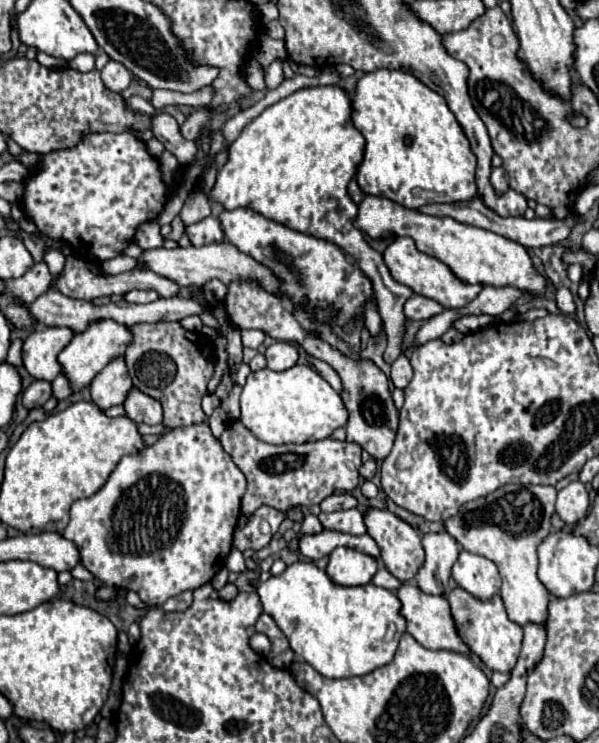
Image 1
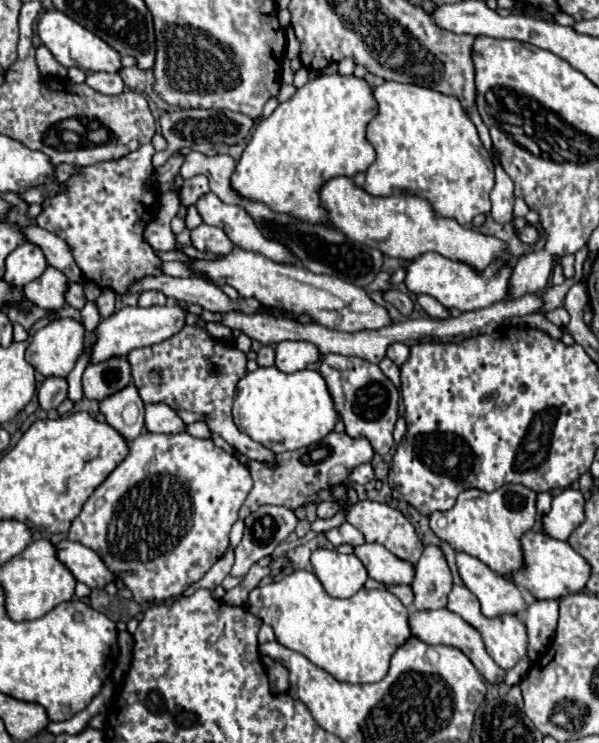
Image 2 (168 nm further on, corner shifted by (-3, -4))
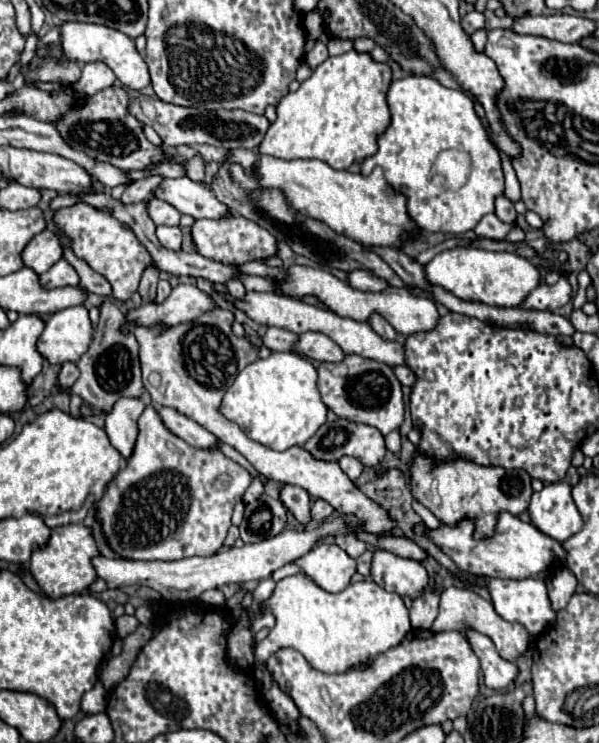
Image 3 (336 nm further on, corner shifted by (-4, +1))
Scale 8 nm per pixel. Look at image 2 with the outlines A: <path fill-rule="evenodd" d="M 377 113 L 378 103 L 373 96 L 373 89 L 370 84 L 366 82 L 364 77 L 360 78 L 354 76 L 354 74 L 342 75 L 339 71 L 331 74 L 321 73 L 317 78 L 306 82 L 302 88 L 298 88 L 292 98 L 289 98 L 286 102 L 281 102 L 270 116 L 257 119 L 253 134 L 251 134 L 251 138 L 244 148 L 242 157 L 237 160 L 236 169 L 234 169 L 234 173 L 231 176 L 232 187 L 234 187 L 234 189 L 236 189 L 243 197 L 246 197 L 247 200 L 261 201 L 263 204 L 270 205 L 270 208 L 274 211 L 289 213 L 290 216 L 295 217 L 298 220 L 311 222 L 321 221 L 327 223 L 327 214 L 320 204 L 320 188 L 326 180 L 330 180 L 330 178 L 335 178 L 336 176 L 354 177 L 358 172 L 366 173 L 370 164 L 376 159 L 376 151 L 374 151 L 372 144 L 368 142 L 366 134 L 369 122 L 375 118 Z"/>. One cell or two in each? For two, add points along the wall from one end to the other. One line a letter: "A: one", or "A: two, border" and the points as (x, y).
A: one

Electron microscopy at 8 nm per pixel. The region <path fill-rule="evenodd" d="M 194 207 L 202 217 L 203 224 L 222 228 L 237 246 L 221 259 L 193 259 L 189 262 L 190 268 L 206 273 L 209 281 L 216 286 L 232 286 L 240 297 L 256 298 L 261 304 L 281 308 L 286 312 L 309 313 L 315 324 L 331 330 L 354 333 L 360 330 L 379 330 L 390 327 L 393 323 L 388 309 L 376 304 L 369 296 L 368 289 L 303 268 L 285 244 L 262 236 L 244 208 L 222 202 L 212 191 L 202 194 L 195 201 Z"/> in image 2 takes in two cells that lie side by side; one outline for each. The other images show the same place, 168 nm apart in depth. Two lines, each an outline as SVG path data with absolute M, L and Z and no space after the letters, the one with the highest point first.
M212 191L202 194L202 196L195 201L194 207L196 208L196 211L198 211L198 215L202 217L203 224L222 228L225 234L229 236L230 240L232 240L234 245L238 248L251 252L258 252L266 256L266 258L274 260L274 262L298 264L298 260L295 259L294 254L288 250L285 244L279 244L279 242L276 242L275 240L267 240L267 238L262 236L261 232L256 227L256 224L250 219L250 216L247 215L244 208L222 202L222 200Z
M236 247L221 259L193 259L188 265L194 271L206 273L209 281L216 286L232 286L240 297L256 298L261 304L281 308L286 312L309 313L315 324L331 330L354 333L360 330L379 330L390 327L393 323L388 309L376 304L369 296L368 289L327 274L315 274L299 264L274 262L258 252Z

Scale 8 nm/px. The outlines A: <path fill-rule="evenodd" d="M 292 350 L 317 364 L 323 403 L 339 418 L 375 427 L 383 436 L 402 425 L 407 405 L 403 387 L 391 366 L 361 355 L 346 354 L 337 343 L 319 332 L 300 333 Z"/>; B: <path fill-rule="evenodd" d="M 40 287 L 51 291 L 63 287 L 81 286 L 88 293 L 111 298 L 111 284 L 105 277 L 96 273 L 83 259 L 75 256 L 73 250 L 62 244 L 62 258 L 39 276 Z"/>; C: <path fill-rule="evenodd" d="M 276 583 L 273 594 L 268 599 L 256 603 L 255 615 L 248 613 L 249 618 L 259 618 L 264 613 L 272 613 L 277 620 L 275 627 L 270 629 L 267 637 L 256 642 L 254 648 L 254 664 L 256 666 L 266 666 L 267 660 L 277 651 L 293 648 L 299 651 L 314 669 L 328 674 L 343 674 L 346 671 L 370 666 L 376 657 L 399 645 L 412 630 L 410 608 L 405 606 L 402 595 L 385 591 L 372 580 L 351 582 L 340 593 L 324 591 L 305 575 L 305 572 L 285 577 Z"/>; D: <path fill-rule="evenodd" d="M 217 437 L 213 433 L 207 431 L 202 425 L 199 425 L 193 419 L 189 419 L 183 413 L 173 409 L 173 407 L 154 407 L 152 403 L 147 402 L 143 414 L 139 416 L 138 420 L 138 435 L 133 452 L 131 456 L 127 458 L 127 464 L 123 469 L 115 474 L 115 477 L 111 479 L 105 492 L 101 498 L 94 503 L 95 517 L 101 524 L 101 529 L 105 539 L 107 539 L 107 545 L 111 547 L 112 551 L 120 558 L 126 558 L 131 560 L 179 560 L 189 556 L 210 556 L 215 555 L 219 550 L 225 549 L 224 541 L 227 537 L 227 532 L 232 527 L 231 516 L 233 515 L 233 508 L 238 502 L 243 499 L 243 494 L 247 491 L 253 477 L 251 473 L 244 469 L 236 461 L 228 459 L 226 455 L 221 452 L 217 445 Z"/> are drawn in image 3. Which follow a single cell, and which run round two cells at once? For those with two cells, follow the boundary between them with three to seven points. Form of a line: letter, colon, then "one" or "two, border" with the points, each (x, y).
A: two, border (345, 353), (337, 362), (320, 361), (316, 363)
B: two, border (62, 258), (74, 268), (80, 285)
C: one
D: two, border (156, 407), (155, 409), (160, 419), (174, 434), (192, 446), (204, 449), (217, 448)

